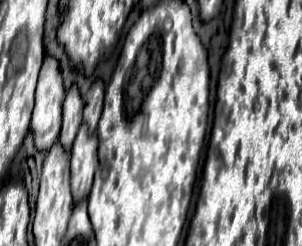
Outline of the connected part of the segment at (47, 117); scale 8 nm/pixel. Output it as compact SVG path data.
M45 55L39 71L35 109L31 117L31 131L35 135L35 147L39 151L47 151L59 137L63 97L65 97L65 87L59 61L51 55Z

